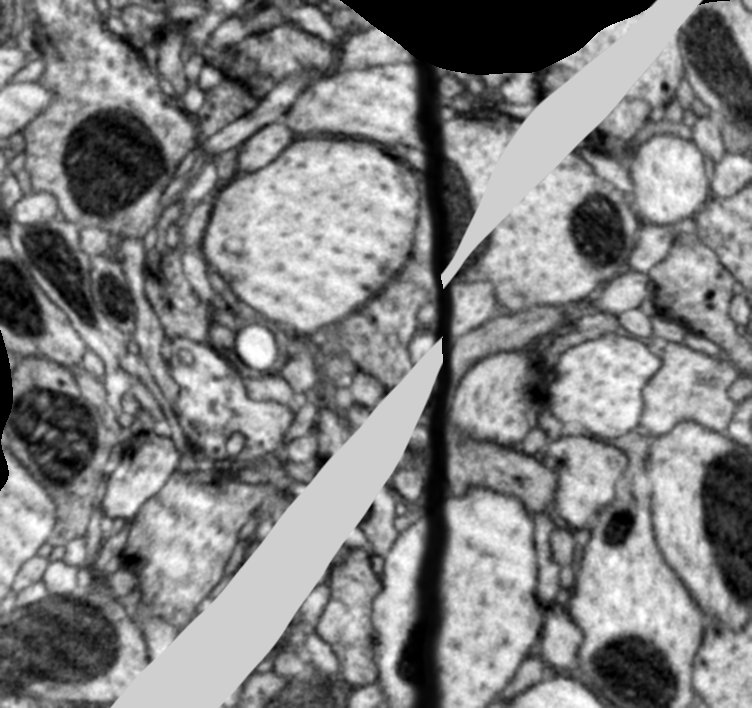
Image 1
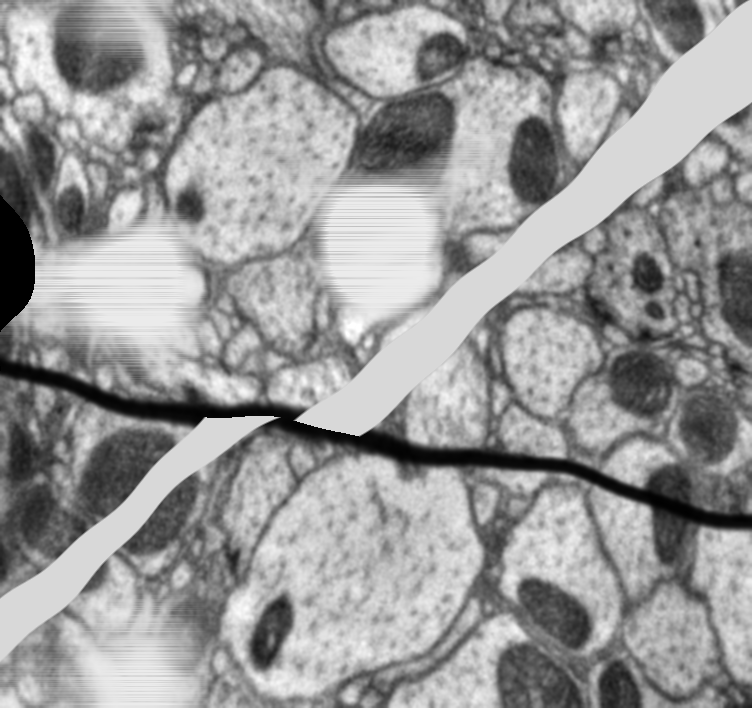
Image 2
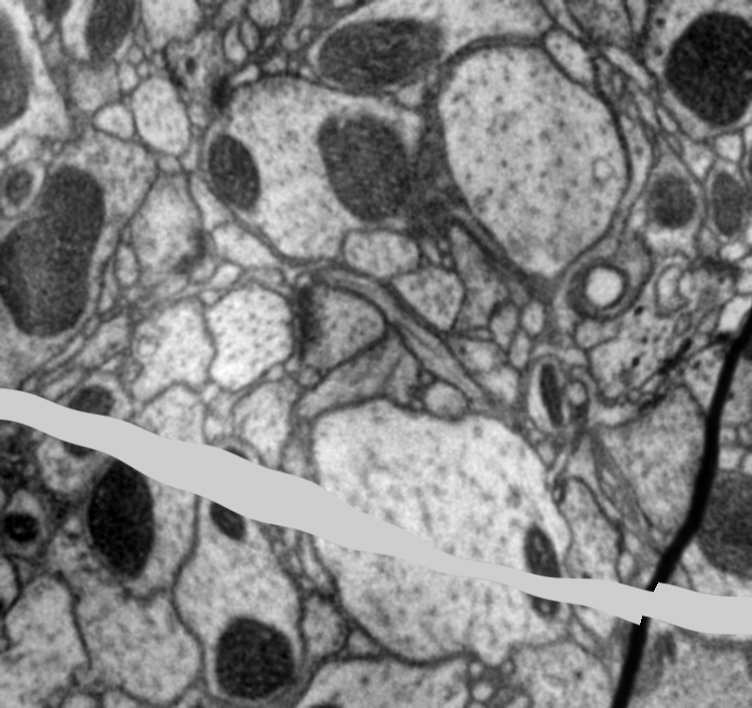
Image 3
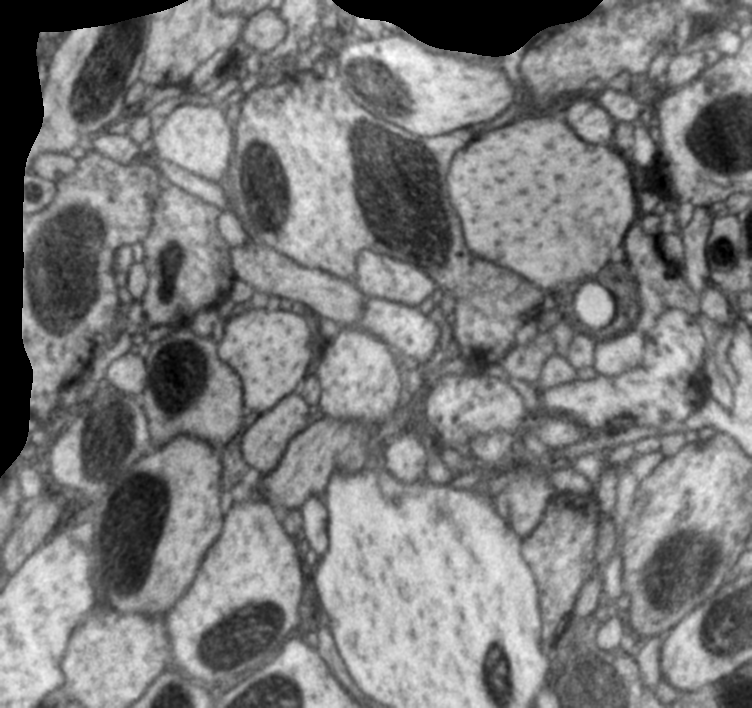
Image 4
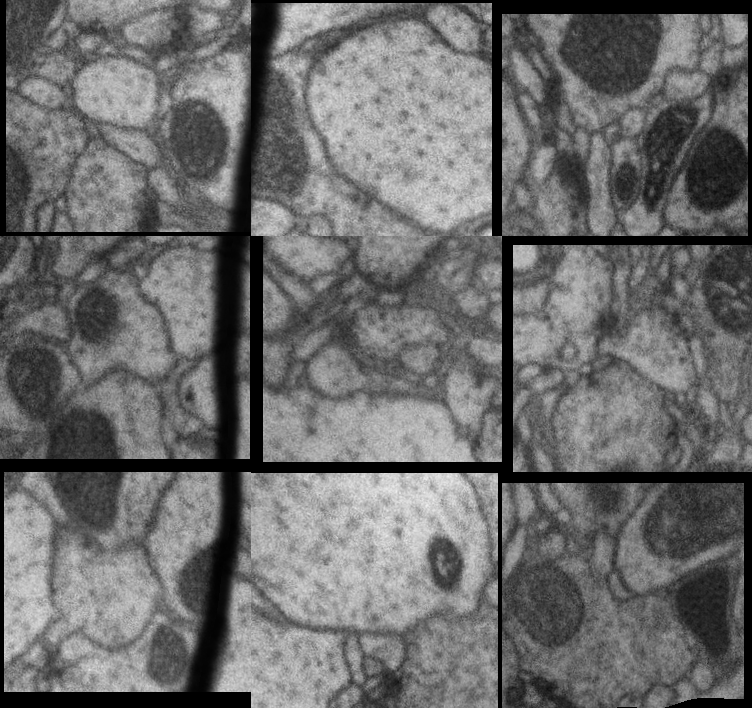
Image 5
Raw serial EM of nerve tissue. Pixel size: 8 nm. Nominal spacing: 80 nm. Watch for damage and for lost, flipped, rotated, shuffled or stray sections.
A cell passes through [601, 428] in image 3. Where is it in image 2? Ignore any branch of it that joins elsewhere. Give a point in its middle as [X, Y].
[134, 443]

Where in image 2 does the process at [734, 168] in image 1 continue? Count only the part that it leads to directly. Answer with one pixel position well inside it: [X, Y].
[700, 164]

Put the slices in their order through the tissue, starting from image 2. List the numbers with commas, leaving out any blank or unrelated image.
2, 4, 5, 1, 3

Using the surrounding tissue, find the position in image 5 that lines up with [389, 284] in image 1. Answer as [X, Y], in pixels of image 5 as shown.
[352, 185]

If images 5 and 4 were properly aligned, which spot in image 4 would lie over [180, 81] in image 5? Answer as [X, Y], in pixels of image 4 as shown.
[240, 118]

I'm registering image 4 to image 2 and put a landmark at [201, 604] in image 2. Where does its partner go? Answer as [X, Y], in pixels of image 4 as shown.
[585, 667]

